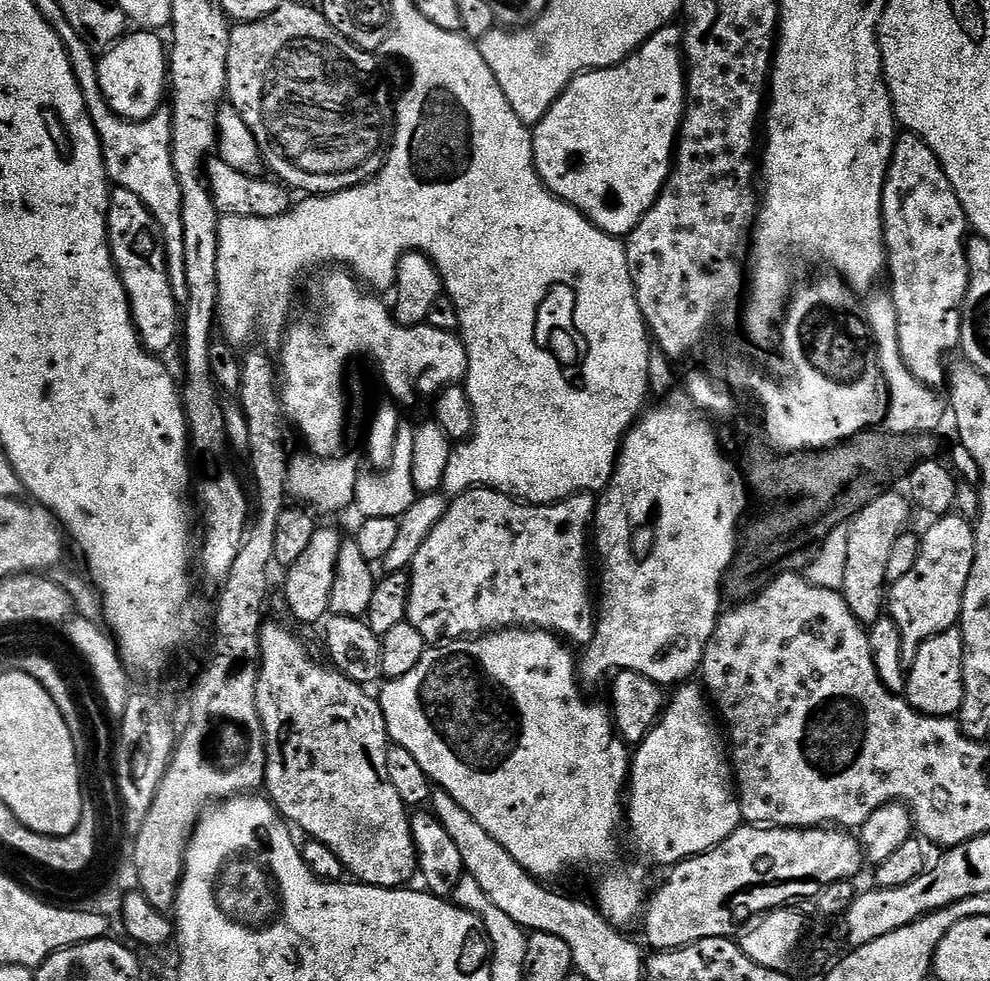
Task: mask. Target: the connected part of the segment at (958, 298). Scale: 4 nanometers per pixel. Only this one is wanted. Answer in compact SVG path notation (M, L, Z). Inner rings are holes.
M907 130L901 131L896 137L896 145L892 151L892 161L888 163L888 176L884 180L882 210L884 211L884 245L888 248L886 272L889 277L892 275L890 293L894 305L897 306L898 340L900 342L901 356L903 356L905 364L910 366L910 370L919 380L923 381L929 388L940 390L946 384L946 365L949 363L948 355L960 348L960 331L962 330L960 314L964 295L968 289L968 250L966 241L970 236L970 225L968 223L968 215L962 210L962 202L958 202L958 194L954 194L954 186L950 186L950 178L946 178L946 170L942 170L942 162L938 162L934 150L930 150L930 146L922 137L916 136Z

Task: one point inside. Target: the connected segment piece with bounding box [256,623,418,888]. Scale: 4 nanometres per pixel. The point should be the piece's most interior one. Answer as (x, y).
(326, 736)

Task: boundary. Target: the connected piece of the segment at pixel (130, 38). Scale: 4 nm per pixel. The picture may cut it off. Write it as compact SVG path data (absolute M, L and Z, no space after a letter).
M132 30L125 34L118 43L113 44L99 57L96 69L100 79L100 89L104 101L108 103L123 120L145 120L161 108L166 100L166 89L170 84L170 56L166 44L159 40L152 30Z

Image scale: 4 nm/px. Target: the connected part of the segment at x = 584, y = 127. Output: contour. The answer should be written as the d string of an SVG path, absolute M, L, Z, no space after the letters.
M669 26L658 30L641 48L636 49L631 56L627 56L621 64L612 68L597 68L590 72L584 72L568 84L565 92L549 106L546 115L531 129L532 149L534 150L534 162L536 172L542 178L542 182L555 194L559 200L565 200L570 206L574 206L591 224L602 229L606 234L617 238L626 238L642 222L646 210L654 206L662 186L672 173L672 162L676 150L676 141L680 139L680 124L684 121L684 106L688 102L688 85L686 83L686 65L682 51L682 32L679 27Z

